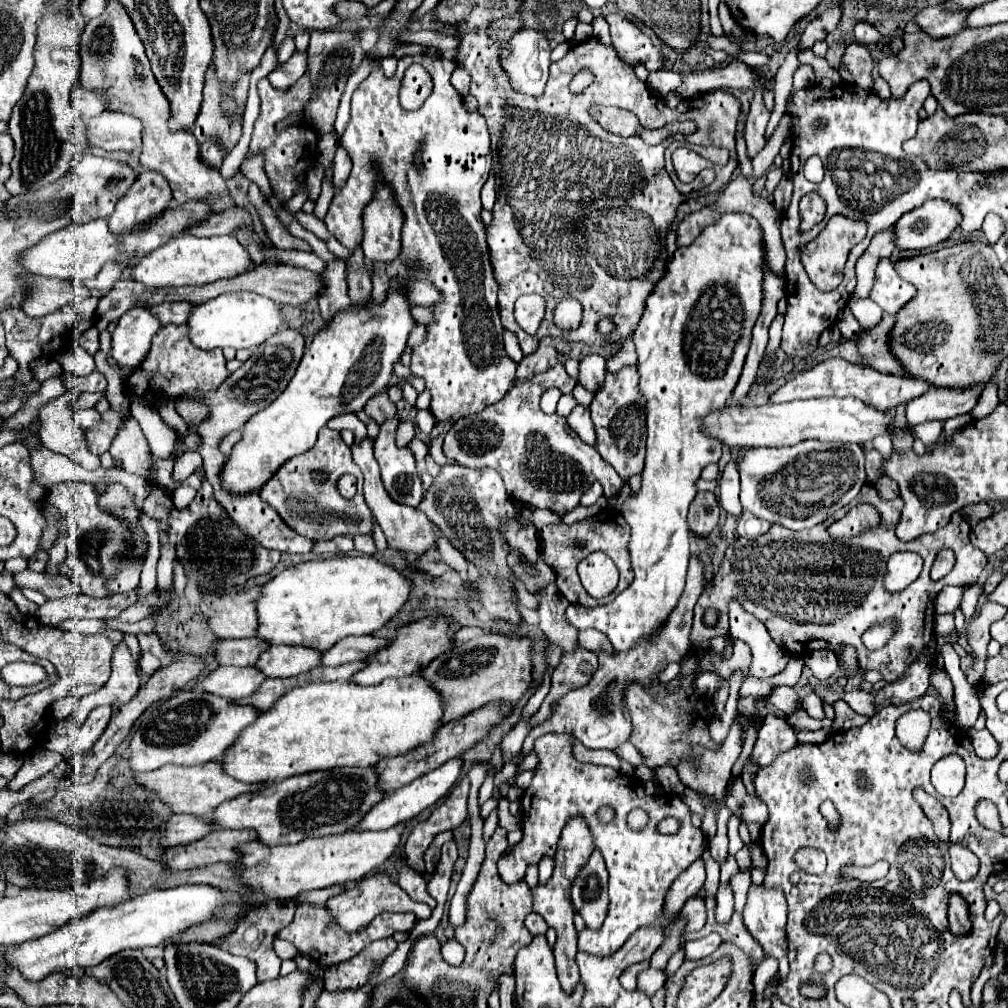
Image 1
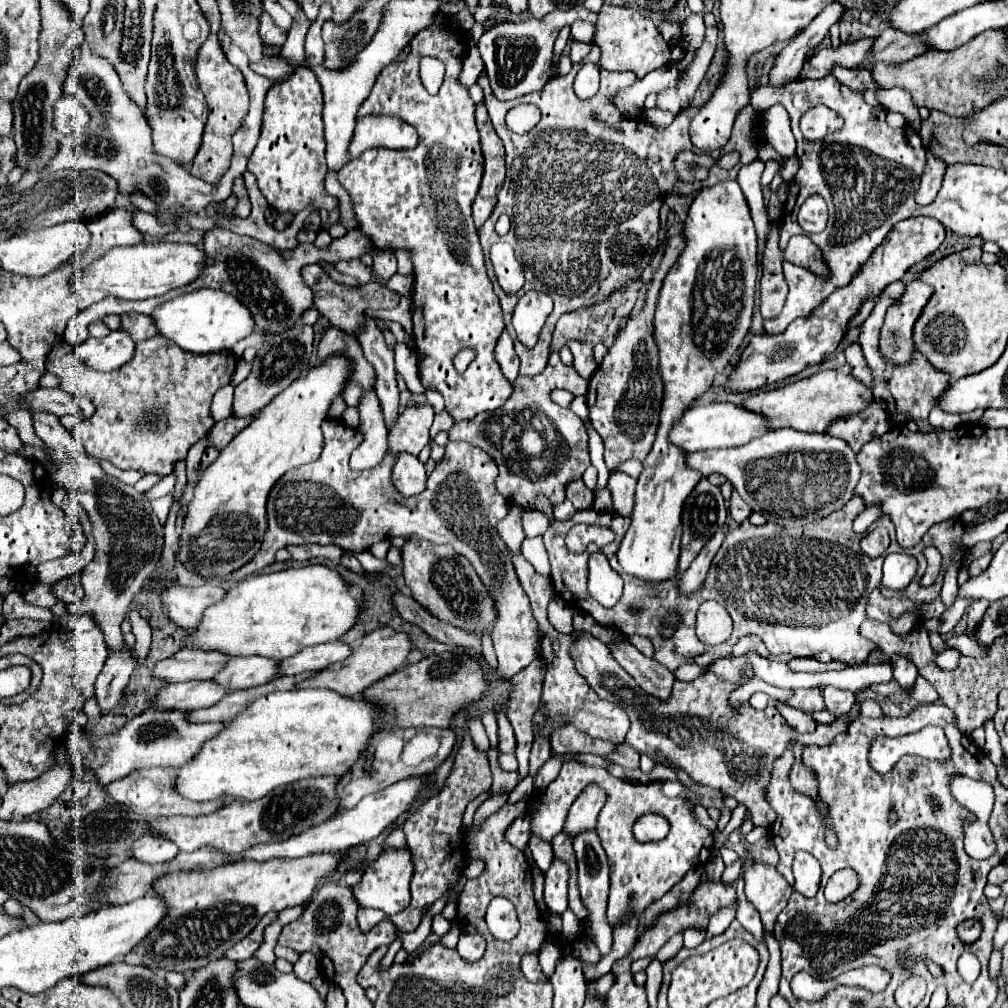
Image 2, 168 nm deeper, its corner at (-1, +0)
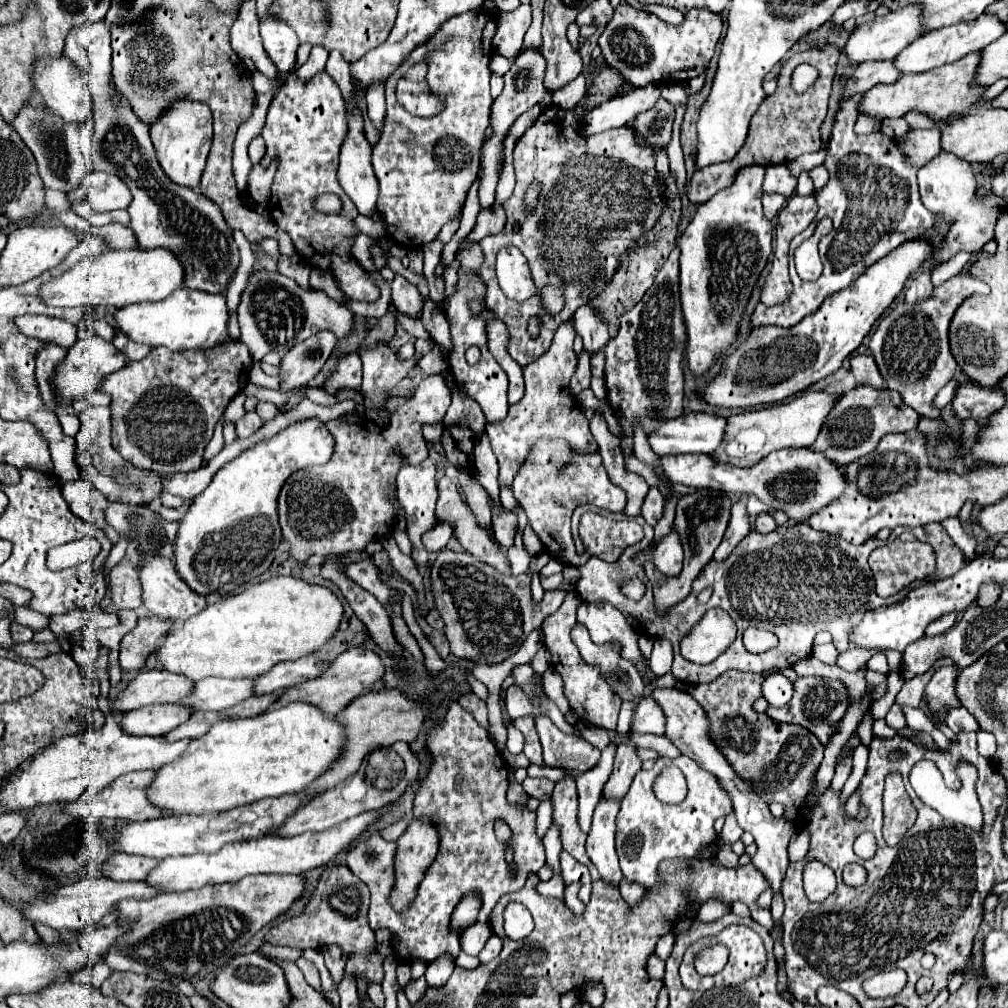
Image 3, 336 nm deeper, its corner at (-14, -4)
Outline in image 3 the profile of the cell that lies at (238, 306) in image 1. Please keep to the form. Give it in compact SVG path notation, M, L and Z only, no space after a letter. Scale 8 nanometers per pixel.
M175 289L169 297L155 303L135 303L123 309L117 309L115 315L115 331L123 333L135 343L145 343L149 347L167 347L171 351L187 351L187 349L207 349L207 345L215 345L215 341L223 341L229 337L227 331L227 305L225 295L211 295L195 289Z

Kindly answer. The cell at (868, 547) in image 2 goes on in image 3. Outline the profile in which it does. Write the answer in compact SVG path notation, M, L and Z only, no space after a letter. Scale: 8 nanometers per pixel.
M903 531L893 543L879 547L869 557L869 567L875 577L875 593L879 597L891 597L903 587L909 587L913 581L923 579L935 571L935 553L931 545L917 541L911 531Z

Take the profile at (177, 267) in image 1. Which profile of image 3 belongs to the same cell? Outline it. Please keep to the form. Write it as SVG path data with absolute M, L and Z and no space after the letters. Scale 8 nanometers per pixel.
M117 249L83 257L63 275L39 287L39 297L51 307L117 307L143 301L161 301L183 285L183 267L167 249Z

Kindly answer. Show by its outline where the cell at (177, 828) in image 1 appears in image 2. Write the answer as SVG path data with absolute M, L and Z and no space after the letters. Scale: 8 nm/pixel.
M148 833L144 837L140 837L130 855L138 861L146 861L146 863L166 863L170 859L174 859L178 855L178 845L174 845L170 839L156 835L156 833Z

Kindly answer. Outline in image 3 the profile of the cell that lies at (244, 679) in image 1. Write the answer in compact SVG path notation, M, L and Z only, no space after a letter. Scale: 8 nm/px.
M179 703L171 705L151 705L151 709L135 709L125 713L119 727L127 735L135 737L155 737L169 733L175 725L187 719L187 709L179 709Z

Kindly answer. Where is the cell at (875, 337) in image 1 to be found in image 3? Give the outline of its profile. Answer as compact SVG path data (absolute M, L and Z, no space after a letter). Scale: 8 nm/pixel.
M961 381L953 399L953 409L961 419L987 419L1007 403L1005 393L991 387L979 387Z

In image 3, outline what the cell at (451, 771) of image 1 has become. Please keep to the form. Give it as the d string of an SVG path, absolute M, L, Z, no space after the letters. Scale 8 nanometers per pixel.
M379 811L361 813L359 817L347 819L321 833L301 833L297 837L259 837L225 845L217 853L195 853L187 857L167 857L155 865L145 877L145 883L157 891L187 891L201 889L205 885L217 885L225 881L239 881L251 873L307 873L315 867L325 867L335 859L337 853L347 851L355 839L359 839L369 825L375 821Z

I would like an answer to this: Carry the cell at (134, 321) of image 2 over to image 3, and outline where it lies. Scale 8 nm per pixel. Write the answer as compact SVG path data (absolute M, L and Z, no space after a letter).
M113 337L111 343L113 343L113 347L119 349L129 361L139 361L139 359L143 359L143 357L151 351L151 347L147 347L147 345L135 345L135 343L127 341L127 337Z

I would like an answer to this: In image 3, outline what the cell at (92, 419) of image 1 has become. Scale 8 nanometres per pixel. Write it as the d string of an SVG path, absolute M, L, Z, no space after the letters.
M63 409L63 411L57 413L57 417L59 417L59 421L61 421L63 433L69 435L69 437L75 437L75 433L77 433L80 428L80 422L79 419L77 419L77 415L75 415L73 411L69 411L69 409Z

